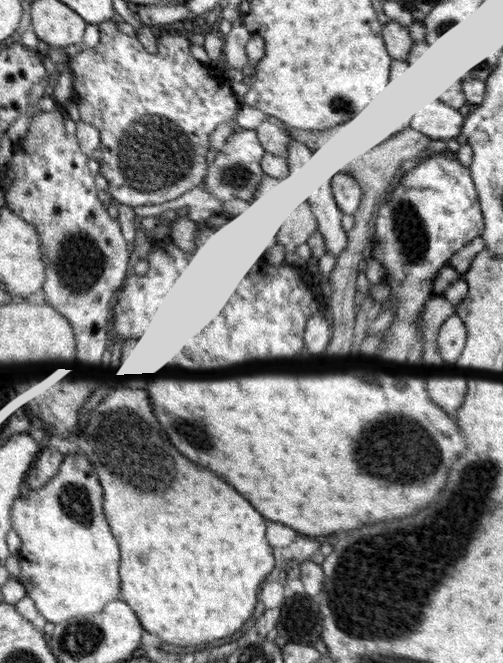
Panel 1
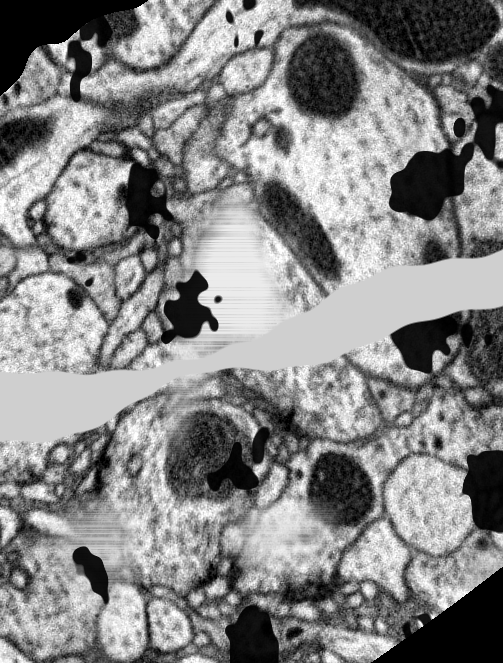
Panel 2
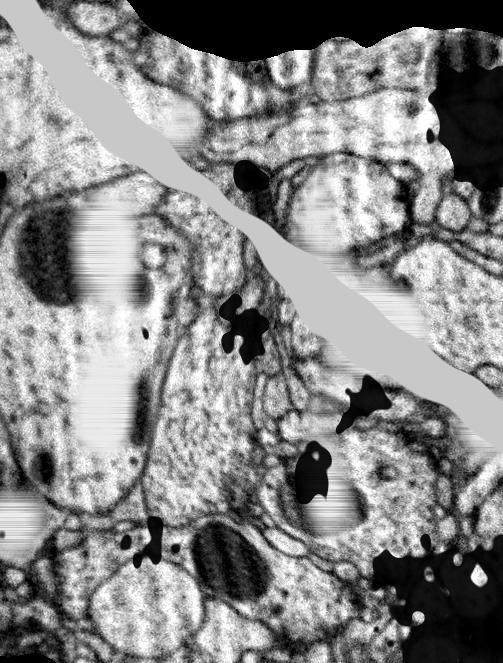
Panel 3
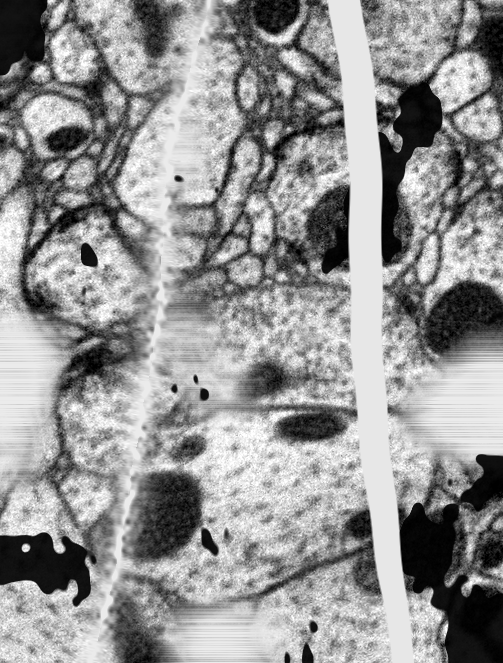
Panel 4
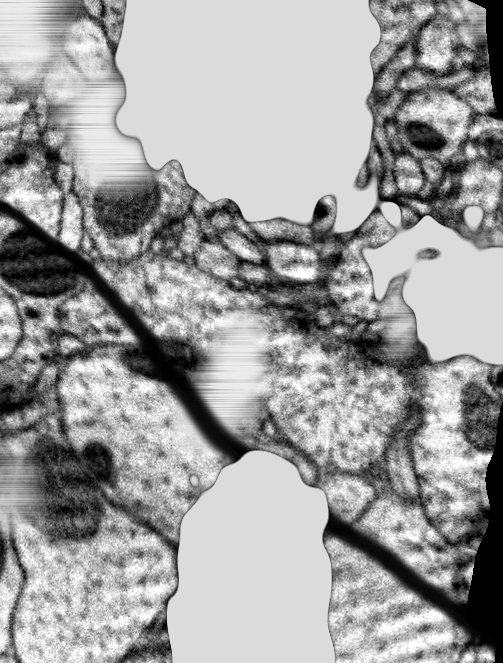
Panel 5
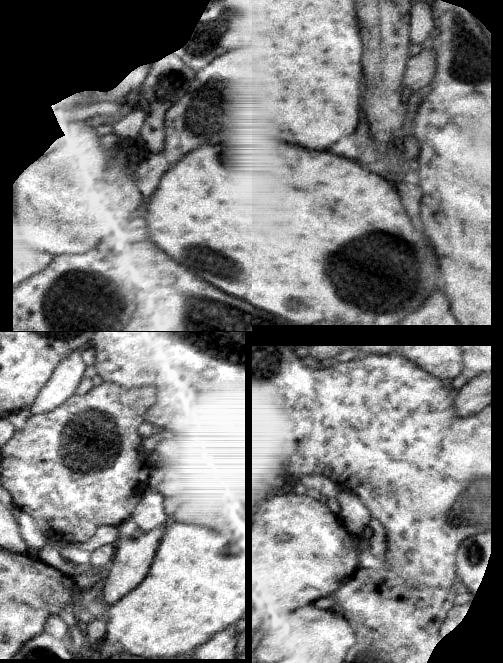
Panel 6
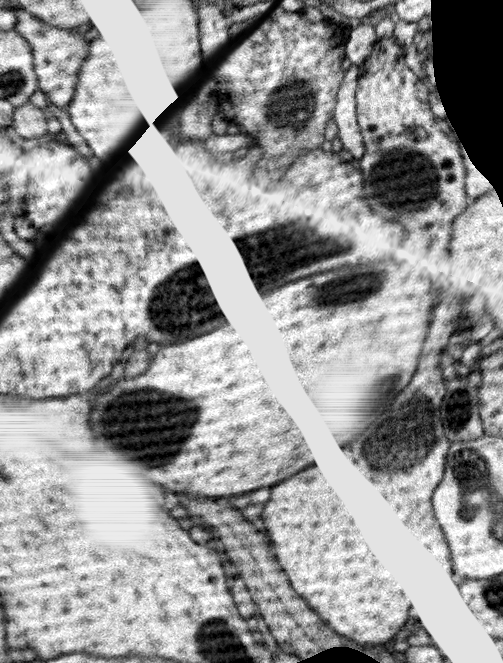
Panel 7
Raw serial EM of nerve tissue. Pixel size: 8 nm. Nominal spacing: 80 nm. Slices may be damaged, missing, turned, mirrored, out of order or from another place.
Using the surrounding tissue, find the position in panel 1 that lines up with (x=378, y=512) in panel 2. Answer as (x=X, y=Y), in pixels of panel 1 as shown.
(x=44, y=292)

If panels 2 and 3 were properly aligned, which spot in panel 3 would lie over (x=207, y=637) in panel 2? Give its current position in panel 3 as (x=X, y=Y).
(x=400, y=630)

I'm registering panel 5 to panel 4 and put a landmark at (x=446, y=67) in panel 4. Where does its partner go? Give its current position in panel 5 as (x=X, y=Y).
(x=100, y=34)

